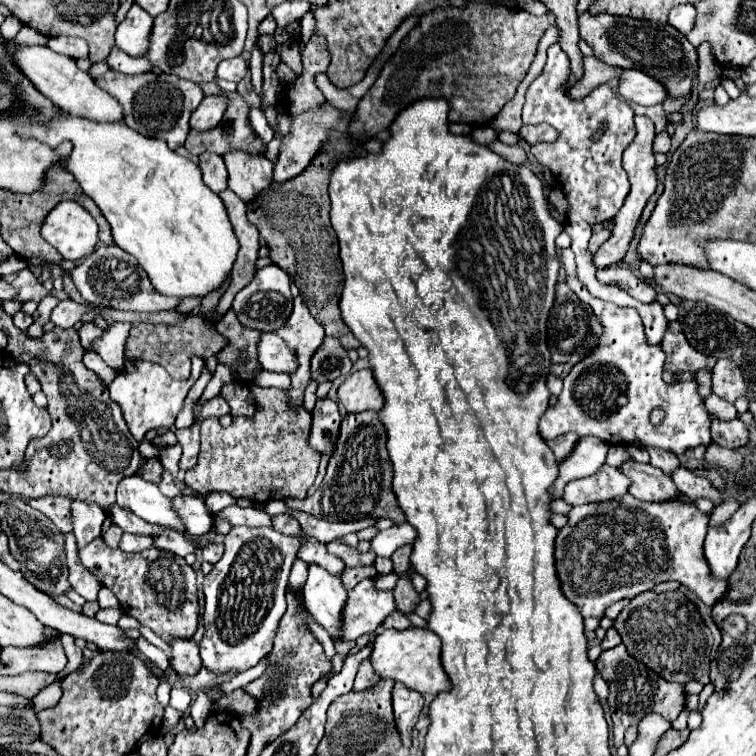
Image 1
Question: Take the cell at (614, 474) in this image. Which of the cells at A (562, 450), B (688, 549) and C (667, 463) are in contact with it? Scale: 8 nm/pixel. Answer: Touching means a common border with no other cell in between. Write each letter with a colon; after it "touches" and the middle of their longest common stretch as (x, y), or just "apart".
A: apart
B: touches (600, 501)
C: apart

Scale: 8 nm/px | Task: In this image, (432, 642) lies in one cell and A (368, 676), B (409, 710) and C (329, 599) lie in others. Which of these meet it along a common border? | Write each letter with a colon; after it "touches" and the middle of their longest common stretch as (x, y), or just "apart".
A: touches (373, 669)
B: touches (408, 687)
C: apart

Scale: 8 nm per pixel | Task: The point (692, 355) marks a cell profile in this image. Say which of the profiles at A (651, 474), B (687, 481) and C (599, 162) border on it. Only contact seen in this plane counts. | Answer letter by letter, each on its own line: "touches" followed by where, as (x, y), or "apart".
A: apart
B: apart
C: touches (666, 332)

